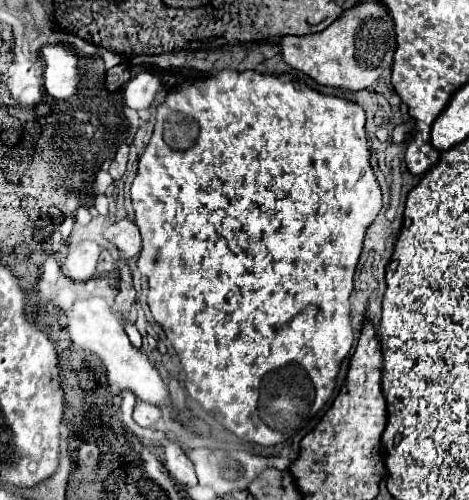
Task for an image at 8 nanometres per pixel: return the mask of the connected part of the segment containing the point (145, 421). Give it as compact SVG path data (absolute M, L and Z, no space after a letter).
M138 401L134 407L134 421L142 427L152 427L160 417L162 417L162 409L158 405Z

